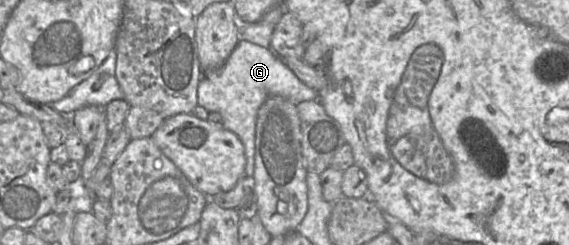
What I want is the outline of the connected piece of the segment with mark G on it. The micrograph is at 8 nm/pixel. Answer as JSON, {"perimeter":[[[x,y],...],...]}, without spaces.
{"perimeter":[[[240,40],[226,62],[218,69],[202,71],[198,83],[197,102],[208,112],[218,112],[223,120],[223,127],[234,132],[244,145],[246,166],[245,175],[252,177],[255,167],[255,129],[258,110],[270,96],[281,96],[297,105],[303,101],[317,100],[318,92],[308,87],[279,58],[271,48],[265,48],[246,40]]]}

